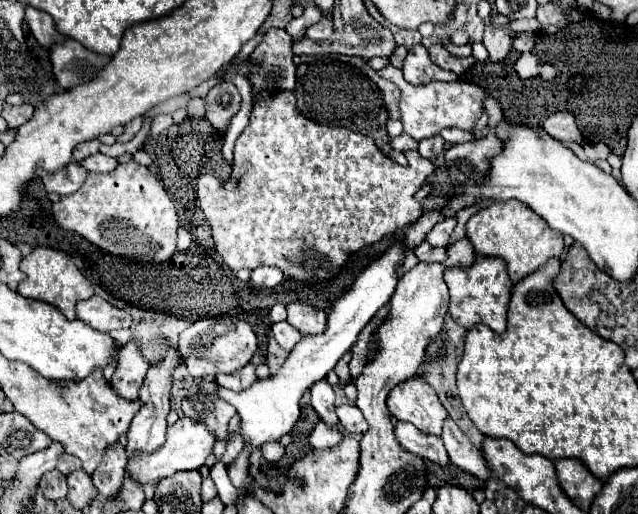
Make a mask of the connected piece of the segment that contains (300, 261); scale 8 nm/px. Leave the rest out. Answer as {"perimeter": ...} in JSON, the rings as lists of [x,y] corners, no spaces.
{"perimeter":[[[278,91],[270,95],[270,99],[254,99],[250,123],[240,133],[234,147],[230,179],[220,181],[212,173],[204,173],[198,177],[196,193],[200,209],[210,217],[216,253],[230,269],[270,265],[284,271],[286,279],[310,285],[334,279],[346,265],[350,253],[418,219],[422,205],[414,201],[414,193],[432,171],[434,165],[424,157],[420,173],[410,165],[402,167],[386,157],[368,135],[344,127],[322,127],[306,119],[296,107],[294,93]]]}

